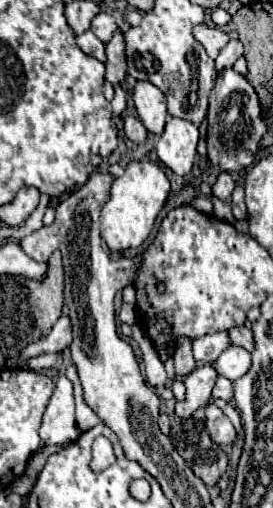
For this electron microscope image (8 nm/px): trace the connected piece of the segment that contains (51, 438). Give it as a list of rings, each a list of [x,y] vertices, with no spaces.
[[[65,375],[57,377],[55,391],[45,409],[39,435],[43,445],[63,445],[79,437],[79,429],[75,423],[73,385]]]

